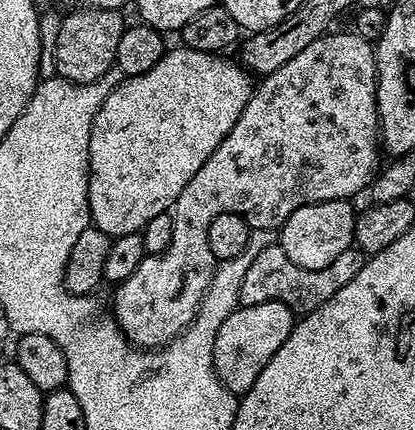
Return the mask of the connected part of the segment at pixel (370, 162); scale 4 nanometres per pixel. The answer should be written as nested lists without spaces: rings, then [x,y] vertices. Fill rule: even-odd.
[[[329,31],[314,39],[310,47],[298,51],[290,63],[267,74],[261,80],[264,82],[253,88],[252,98],[242,115],[238,115],[238,123],[234,123],[230,135],[226,135],[214,155],[198,167],[198,175],[182,187],[182,195],[178,195],[172,206],[174,235],[170,247],[166,247],[164,253],[146,255],[142,263],[138,263],[134,275],[115,286],[116,298],[112,301],[111,312],[133,346],[158,349],[168,345],[194,319],[206,288],[206,231],[214,215],[237,213],[246,219],[251,230],[279,230],[298,207],[323,201],[347,201],[371,186],[378,173],[376,164],[382,158],[380,116],[376,110],[376,51],[373,42],[355,31],[336,32]]]

